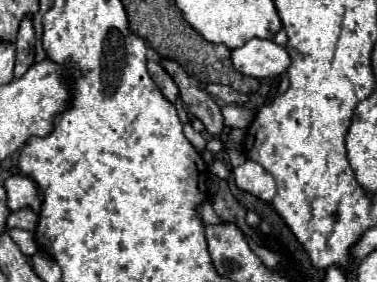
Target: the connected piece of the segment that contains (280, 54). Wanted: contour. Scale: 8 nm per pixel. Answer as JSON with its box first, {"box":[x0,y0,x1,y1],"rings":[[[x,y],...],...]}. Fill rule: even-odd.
{"box":[231,38,291,78],"rings":[[[251,38],[241,48],[231,50],[231,60],[237,72],[251,78],[279,76],[291,64],[291,58],[283,46],[261,38]]]}

